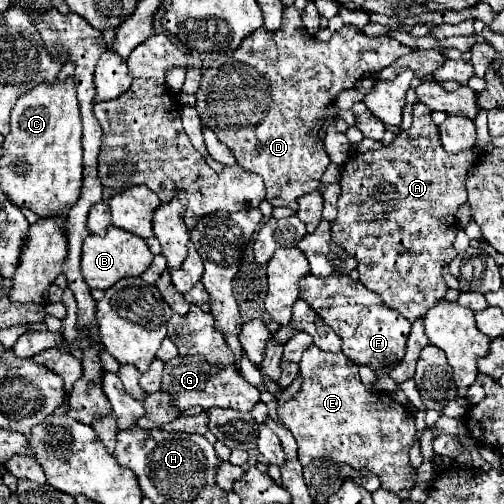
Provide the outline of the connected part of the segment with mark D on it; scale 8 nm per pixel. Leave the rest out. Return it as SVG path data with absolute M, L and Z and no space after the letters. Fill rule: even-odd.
M287 6L287 8L283 10L283 24L281 24L281 28L279 28L277 32L267 32L265 28L259 28L259 30L253 32L253 36L247 36L247 38L243 40L243 44L241 44L235 52L225 54L225 56L221 56L221 58L213 60L213 62L205 62L205 66L201 68L201 86L199 86L199 92L195 94L195 98L197 98L195 110L197 110L199 118L201 118L201 122L203 122L205 126L209 126L209 128L215 132L215 136L219 138L219 142L225 144L225 146L231 150L231 154L237 158L237 164L239 164L241 168L245 168L247 172L255 172L255 174L259 174L259 176L263 178L265 188L267 188L267 200L269 200L273 206L287 206L287 208L291 208L291 210L297 210L297 198L299 198L299 196L303 196L303 194L313 192L313 190L319 188L321 176L323 176L325 168L329 166L329 158L327 158L327 154L325 154L325 150L323 150L323 142L317 138L317 132L315 132L315 128L319 126L319 120L325 116L325 108L327 108L329 104L335 102L335 98L337 98L337 94L339 94L341 90L355 88L355 84L357 84L359 78L369 76L369 74L375 74L375 72L379 72L381 68L393 64L399 56L405 56L407 52L411 52L411 48L403 46L401 42L397 42L397 40L391 38L391 36L367 38L361 30L357 30L357 28L353 28L353 26L343 26L343 30L341 30L341 32L335 32L335 34L331 36L329 42L319 42L319 40L313 40L313 38L303 36L301 30L299 30L299 26L301 26L301 14L299 14L299 10L297 10L295 6Z

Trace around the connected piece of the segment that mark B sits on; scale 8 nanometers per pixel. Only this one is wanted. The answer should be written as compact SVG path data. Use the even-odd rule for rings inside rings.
M109 226L105 236L89 234L85 238L83 252L81 252L81 274L91 288L105 290L123 276L139 276L151 264L151 260L153 260L153 254L143 238L131 232L125 232L121 228Z

